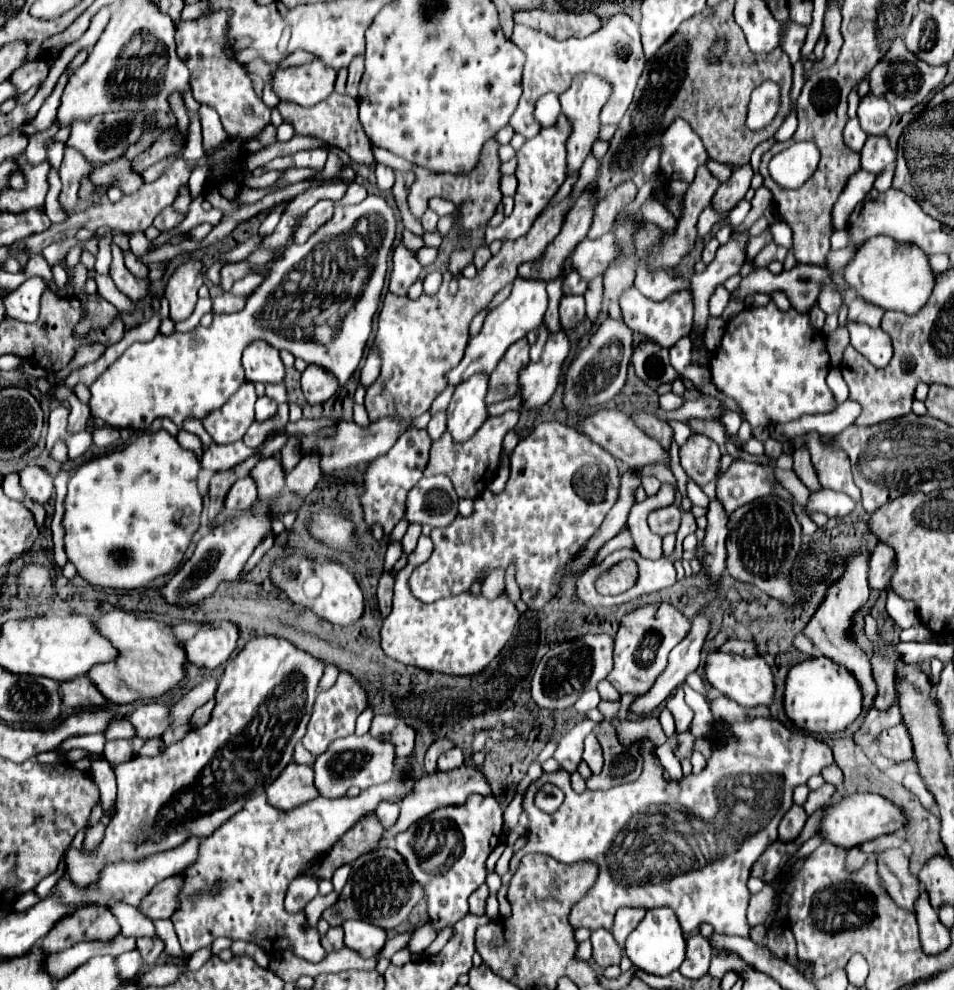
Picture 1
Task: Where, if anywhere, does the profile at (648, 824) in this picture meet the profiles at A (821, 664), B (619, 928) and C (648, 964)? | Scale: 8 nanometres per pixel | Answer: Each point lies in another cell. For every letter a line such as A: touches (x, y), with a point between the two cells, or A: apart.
A: touches (809, 732)
B: touches (626, 906)
C: touches (674, 914)

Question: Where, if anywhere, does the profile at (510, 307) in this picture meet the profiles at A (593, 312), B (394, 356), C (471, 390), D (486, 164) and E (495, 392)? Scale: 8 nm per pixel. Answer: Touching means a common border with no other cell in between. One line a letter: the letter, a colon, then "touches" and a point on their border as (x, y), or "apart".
A: apart
B: touches (458, 363)
C: touches (472, 374)
D: apart
E: touches (504, 354)

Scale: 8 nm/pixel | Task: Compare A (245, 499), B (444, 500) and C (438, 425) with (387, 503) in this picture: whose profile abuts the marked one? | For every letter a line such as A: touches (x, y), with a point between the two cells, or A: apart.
A: apart
B: touches (406, 497)
C: touches (428, 435)

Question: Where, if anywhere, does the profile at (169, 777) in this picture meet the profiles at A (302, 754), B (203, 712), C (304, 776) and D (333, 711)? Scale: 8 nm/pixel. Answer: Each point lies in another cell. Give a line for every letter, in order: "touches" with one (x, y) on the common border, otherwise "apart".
A: touches (293, 750)
B: touches (210, 716)
C: touches (278, 776)
D: touches (310, 716)

